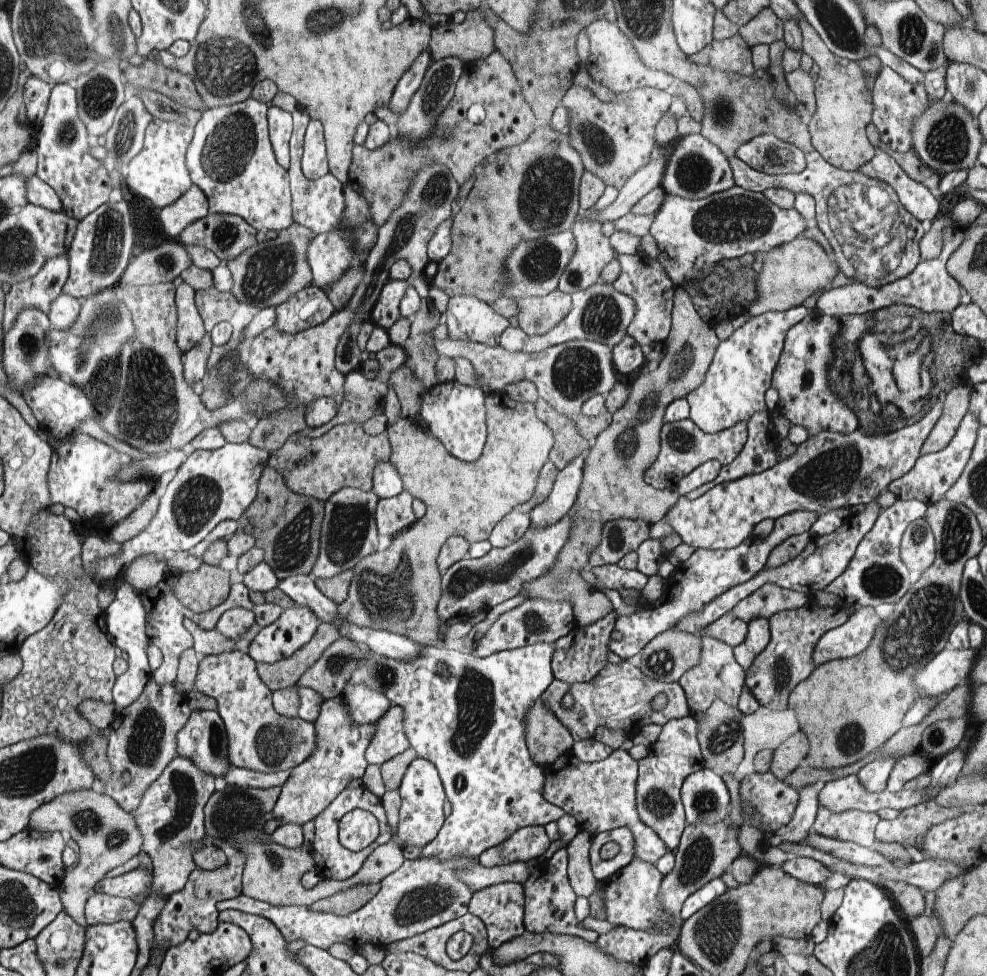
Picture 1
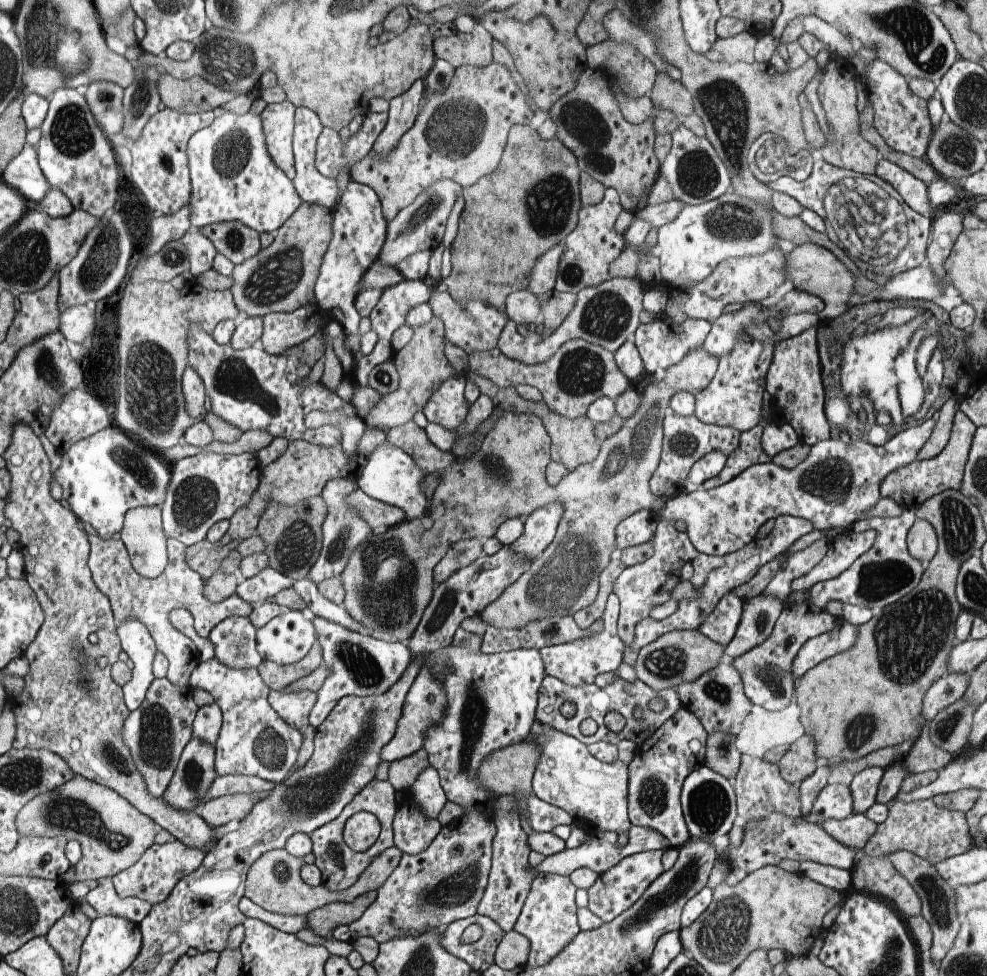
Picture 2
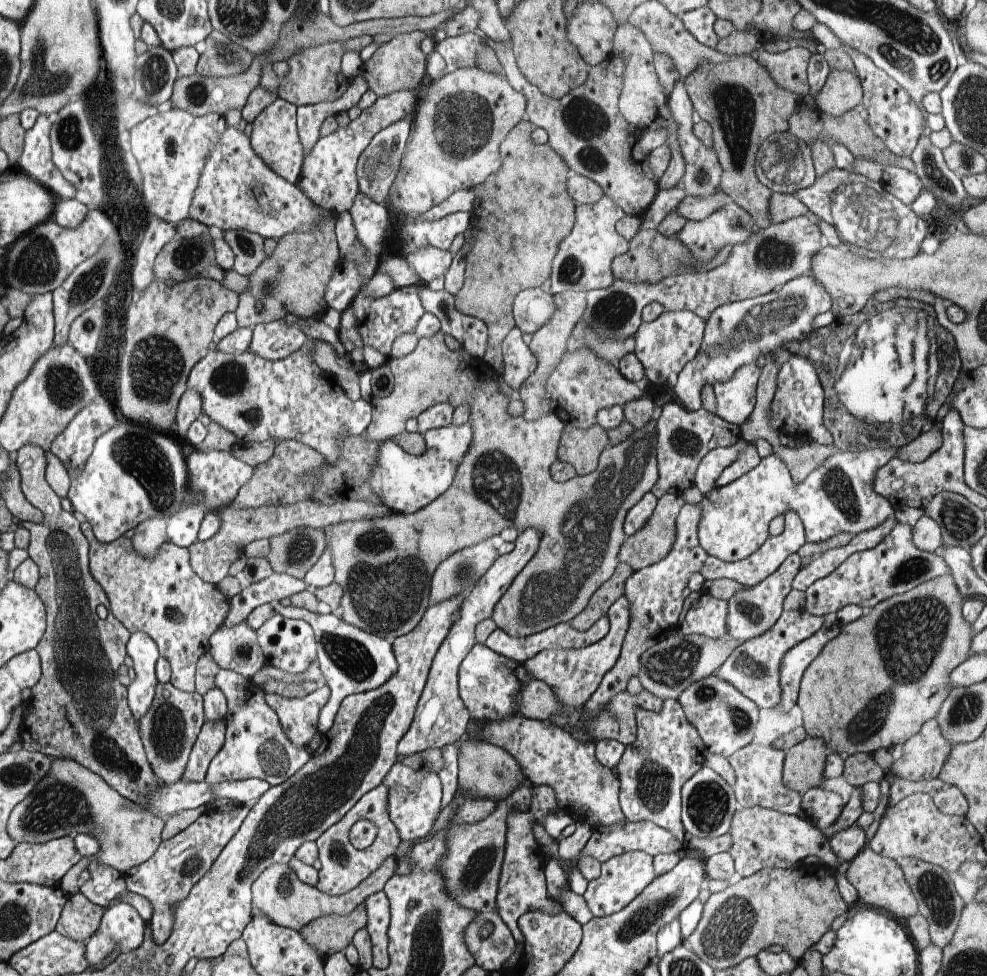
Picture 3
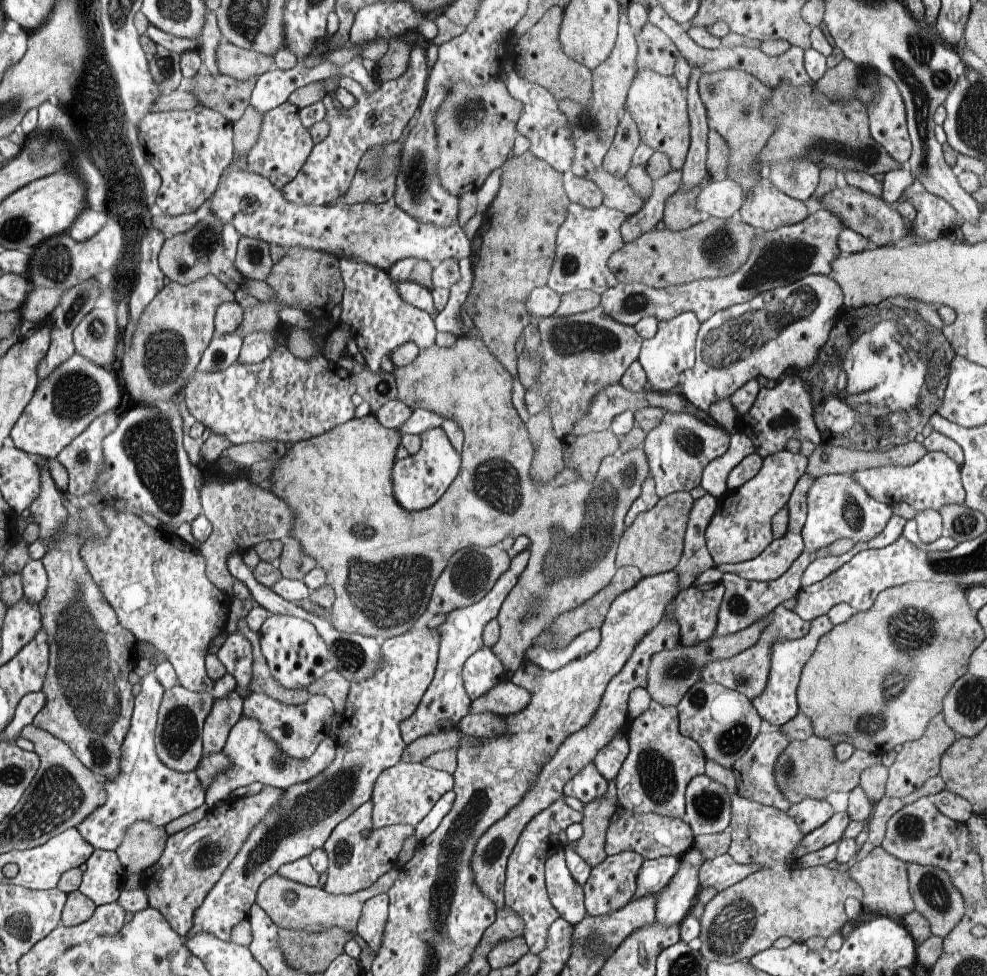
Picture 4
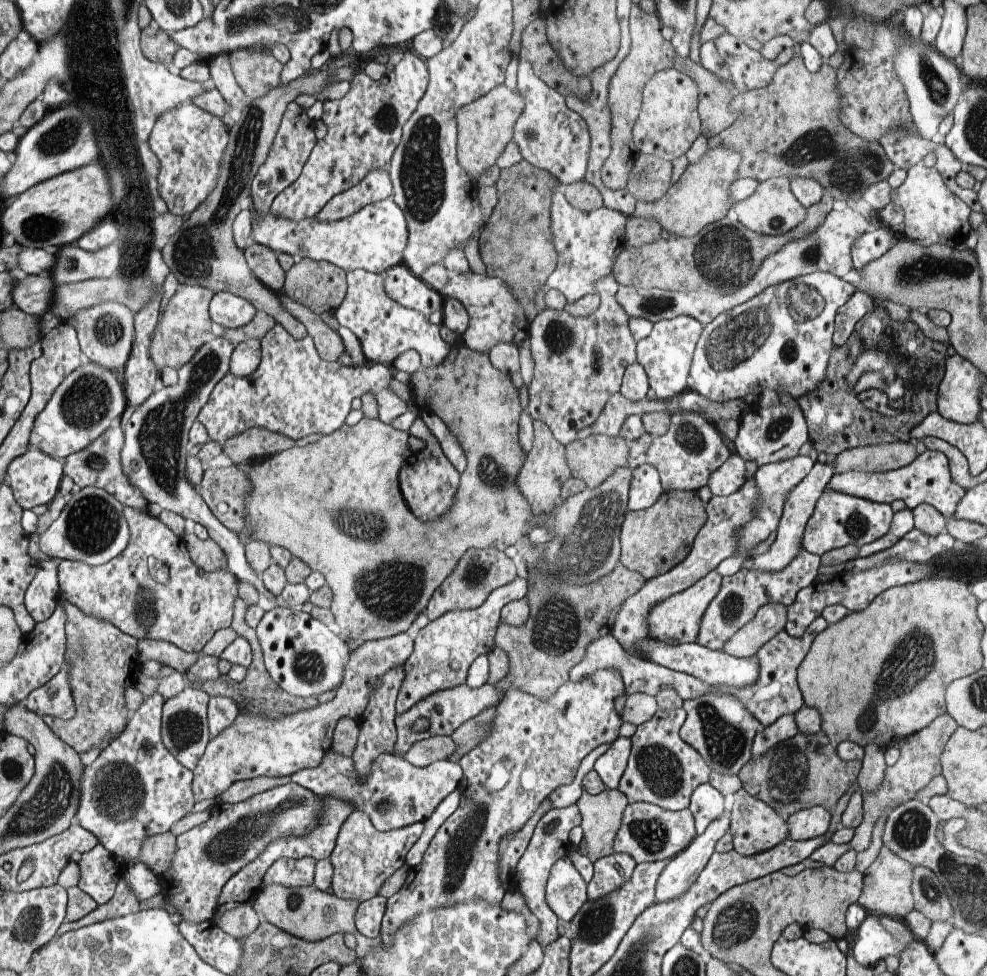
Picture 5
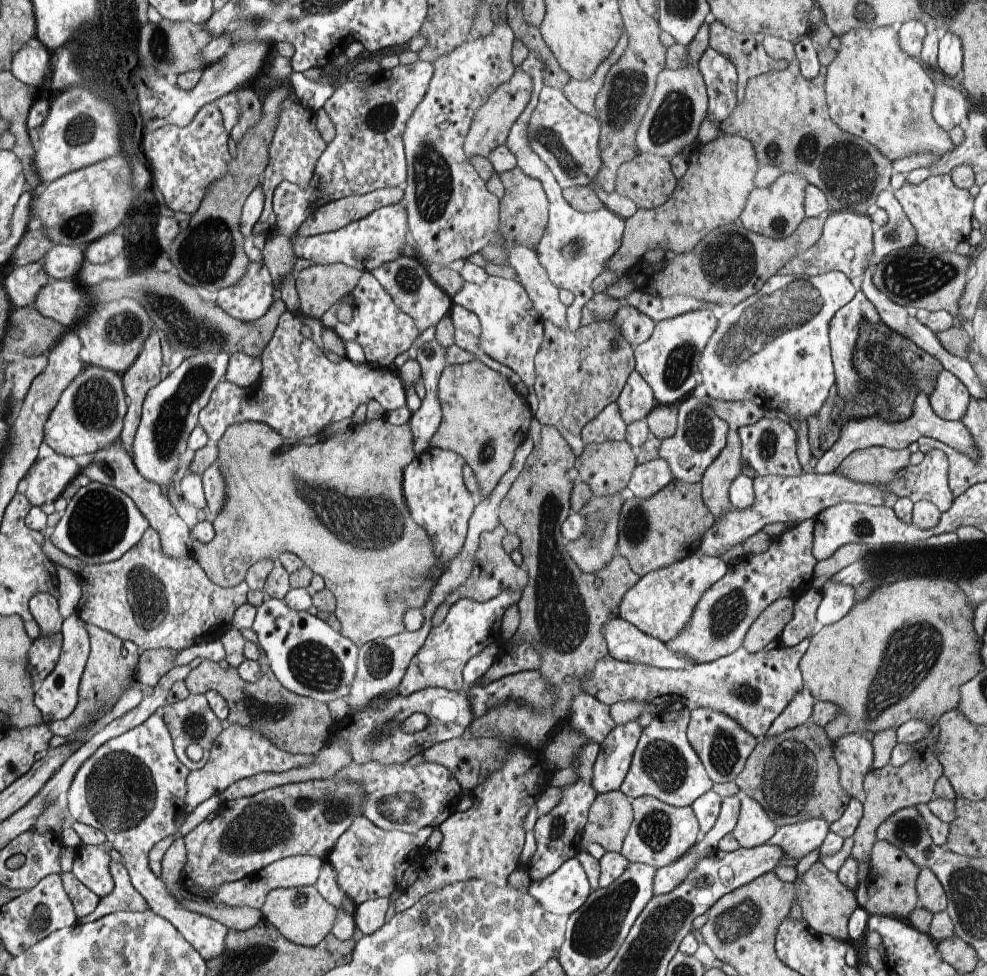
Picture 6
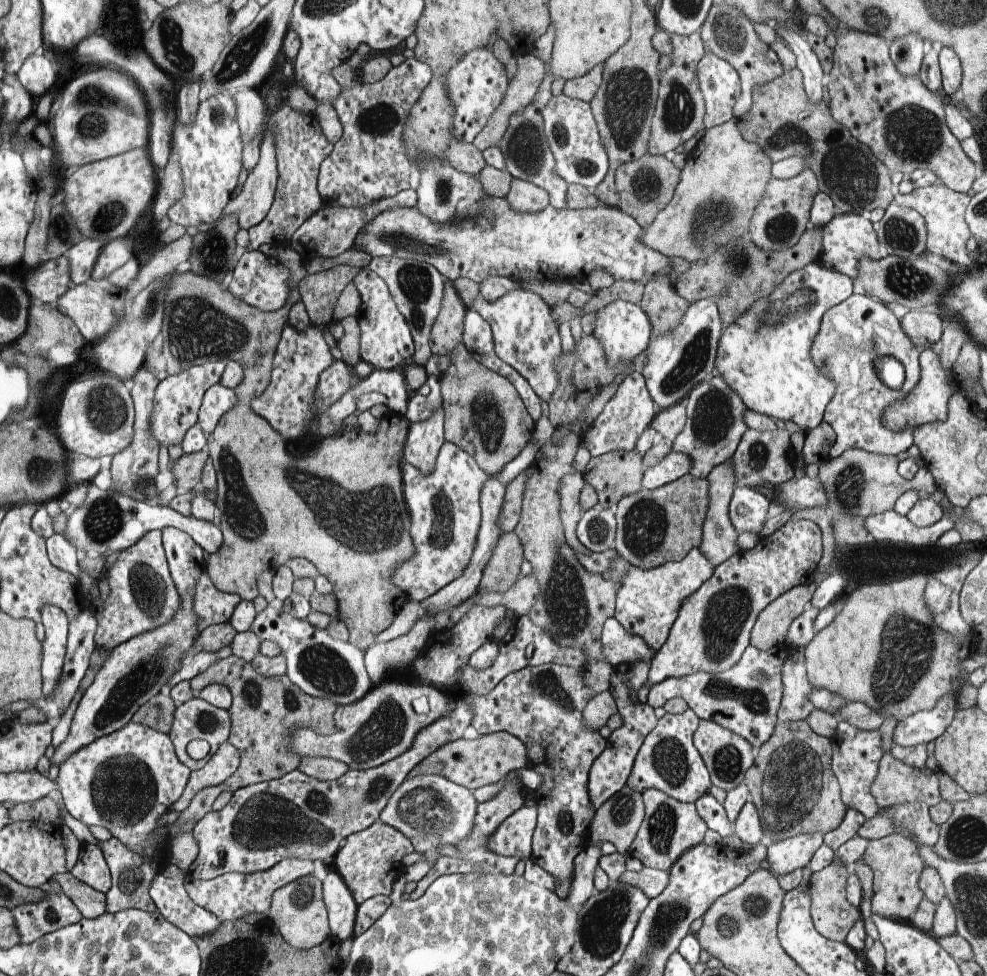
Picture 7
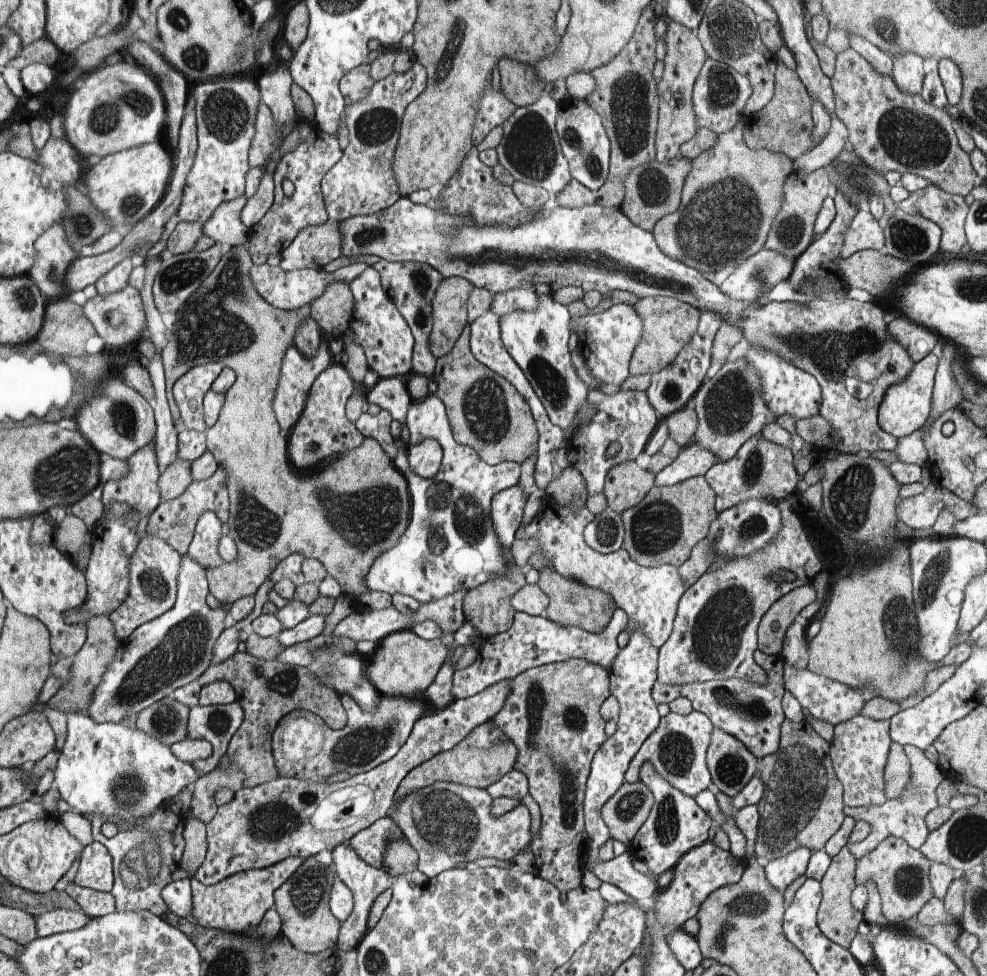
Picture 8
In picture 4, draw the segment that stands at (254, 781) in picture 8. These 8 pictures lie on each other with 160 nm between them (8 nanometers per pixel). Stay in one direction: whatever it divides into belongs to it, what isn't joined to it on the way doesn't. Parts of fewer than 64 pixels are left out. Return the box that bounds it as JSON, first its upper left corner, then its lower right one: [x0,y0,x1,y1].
[237,619,311,705]

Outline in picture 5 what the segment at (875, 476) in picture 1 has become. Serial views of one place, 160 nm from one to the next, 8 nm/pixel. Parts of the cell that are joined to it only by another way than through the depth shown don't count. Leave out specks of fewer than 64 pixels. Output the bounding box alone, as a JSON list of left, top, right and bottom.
[734,455,894,557]

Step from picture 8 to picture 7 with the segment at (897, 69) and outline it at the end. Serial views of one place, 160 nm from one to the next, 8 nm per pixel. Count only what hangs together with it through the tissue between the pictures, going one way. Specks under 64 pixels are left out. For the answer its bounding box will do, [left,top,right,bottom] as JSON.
[889,34,925,76]

